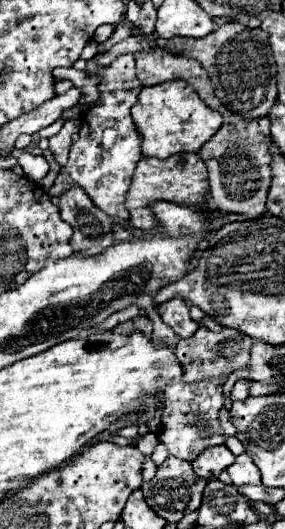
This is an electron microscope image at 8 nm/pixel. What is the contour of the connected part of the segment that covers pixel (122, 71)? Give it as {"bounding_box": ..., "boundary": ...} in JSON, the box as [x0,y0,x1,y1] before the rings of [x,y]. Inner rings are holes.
{"bounding_box":[49,54,143,220],"boundary":[[[121,54],[109,66],[99,66],[97,58],[89,58],[85,72],[95,74],[99,78],[99,104],[91,106],[81,118],[79,140],[71,144],[69,160],[63,166],[63,172],[59,172],[49,194],[57,196],[67,186],[79,184],[95,202],[95,206],[101,208],[105,214],[128,220],[129,211],[124,205],[125,192],[129,188],[133,170],[141,158],[141,134],[135,128],[129,110],[137,102],[137,94],[143,86],[135,76],[133,54]],[[125,84],[131,84],[131,88],[125,88]]]}

